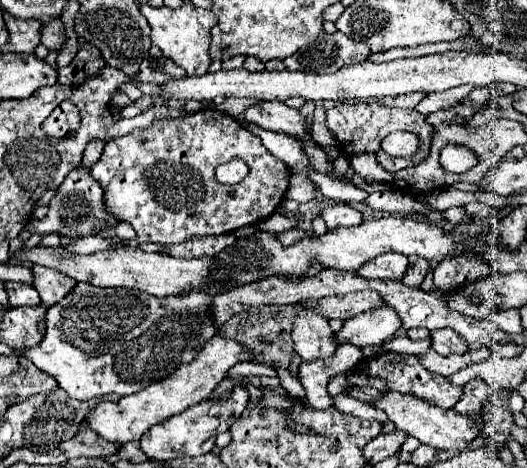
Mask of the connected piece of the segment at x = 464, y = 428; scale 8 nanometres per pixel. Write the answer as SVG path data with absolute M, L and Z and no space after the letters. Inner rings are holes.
M389 391L385 399L379 399L375 407L383 409L397 429L439 451L465 451L467 445L481 433L479 423L473 417L463 417L453 409L441 409L431 403L421 403L421 399L405 399L405 395L393 395L393 391Z

